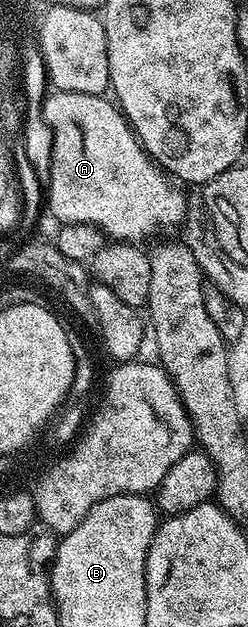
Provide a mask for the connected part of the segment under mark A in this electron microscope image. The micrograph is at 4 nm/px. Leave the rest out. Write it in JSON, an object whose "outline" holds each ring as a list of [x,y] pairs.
{"outline":[[[82,92],[49,93],[44,100],[43,113],[50,132],[53,133],[52,163],[49,168],[48,206],[57,223],[85,222],[104,231],[109,239],[133,244],[143,243],[143,238],[159,230],[179,227],[188,210],[188,202],[180,190],[171,186],[169,175],[148,157],[123,113],[107,97]]]}

